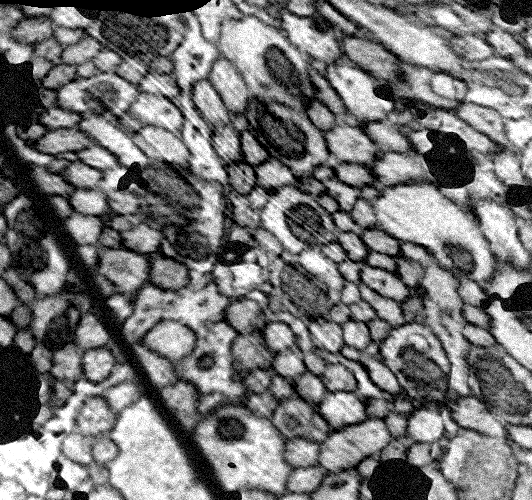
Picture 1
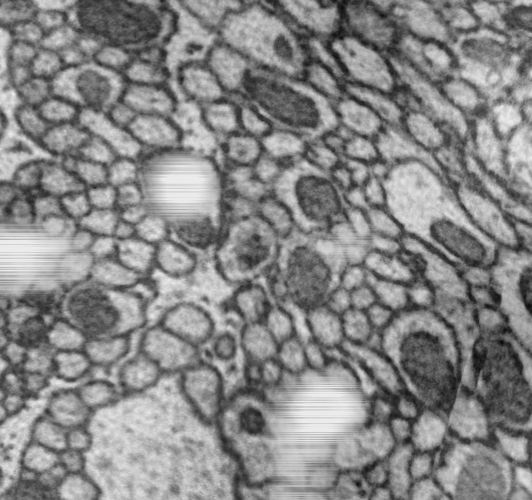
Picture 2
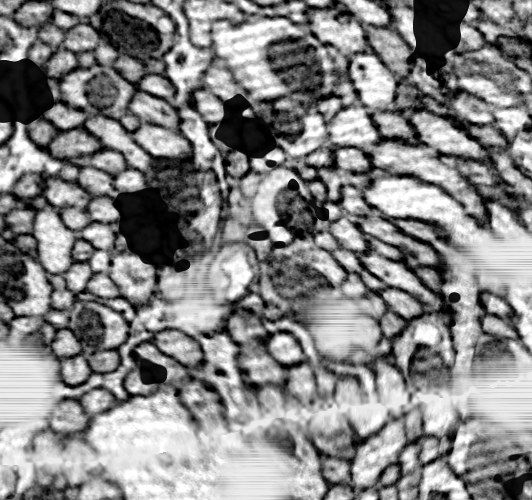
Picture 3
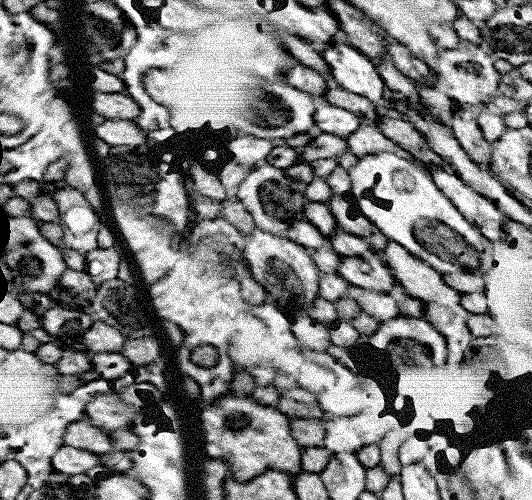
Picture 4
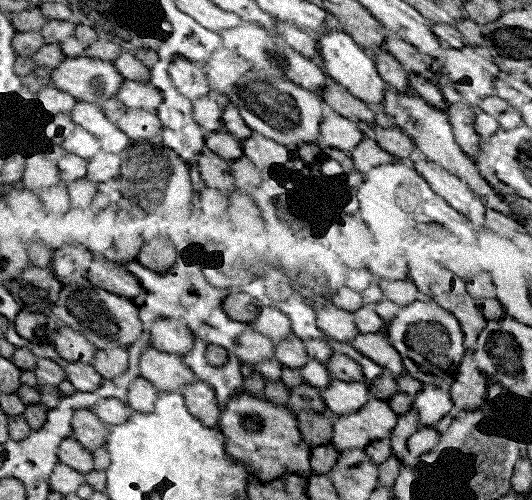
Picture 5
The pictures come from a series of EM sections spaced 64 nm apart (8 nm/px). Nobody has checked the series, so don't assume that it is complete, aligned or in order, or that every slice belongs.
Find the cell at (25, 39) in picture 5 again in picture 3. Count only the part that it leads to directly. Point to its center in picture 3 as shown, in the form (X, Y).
(40, 54)

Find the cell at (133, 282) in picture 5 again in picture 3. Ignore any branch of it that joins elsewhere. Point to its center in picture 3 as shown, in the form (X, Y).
(102, 285)

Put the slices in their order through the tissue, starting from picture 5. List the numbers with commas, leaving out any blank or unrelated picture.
5, 4, 2, 1, 3

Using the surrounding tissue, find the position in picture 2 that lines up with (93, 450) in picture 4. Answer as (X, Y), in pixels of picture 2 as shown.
(54, 448)

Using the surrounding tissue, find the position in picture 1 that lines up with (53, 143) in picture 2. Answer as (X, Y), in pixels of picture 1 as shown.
(41, 146)

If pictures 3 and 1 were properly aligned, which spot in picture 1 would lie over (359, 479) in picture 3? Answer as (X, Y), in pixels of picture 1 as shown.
(335, 467)

